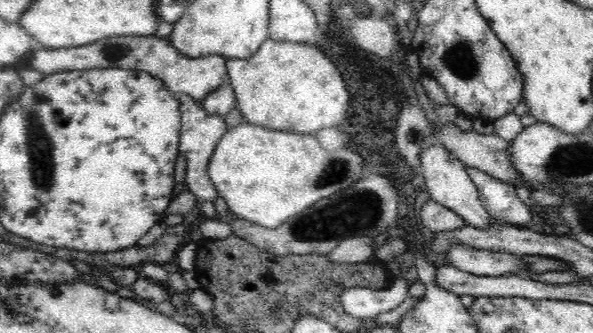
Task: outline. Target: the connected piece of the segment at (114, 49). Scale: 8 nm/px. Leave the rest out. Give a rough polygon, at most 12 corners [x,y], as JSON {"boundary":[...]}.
{"boundary":[[116,36],[37,49],[31,69],[146,71],[200,101],[229,82],[227,59],[181,56],[171,37]]}

